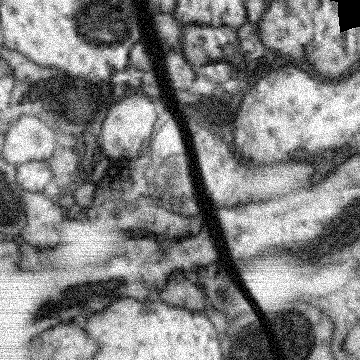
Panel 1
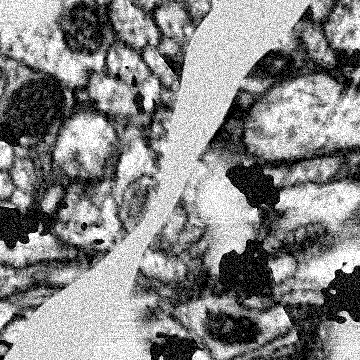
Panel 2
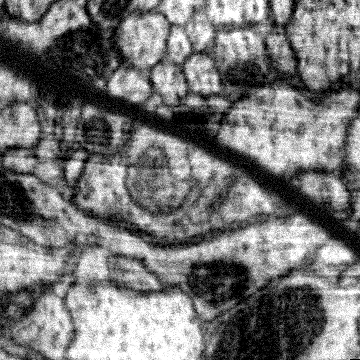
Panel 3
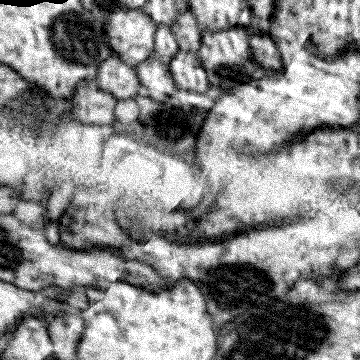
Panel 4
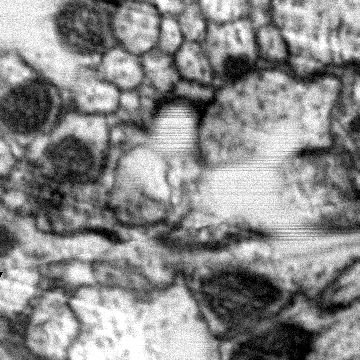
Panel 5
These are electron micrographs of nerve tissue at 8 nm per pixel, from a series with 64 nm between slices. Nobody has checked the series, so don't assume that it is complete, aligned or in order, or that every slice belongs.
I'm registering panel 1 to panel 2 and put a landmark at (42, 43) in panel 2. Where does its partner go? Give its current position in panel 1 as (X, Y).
(50, 35)

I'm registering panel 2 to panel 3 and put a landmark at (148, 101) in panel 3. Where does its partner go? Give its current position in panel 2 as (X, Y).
(145, 82)

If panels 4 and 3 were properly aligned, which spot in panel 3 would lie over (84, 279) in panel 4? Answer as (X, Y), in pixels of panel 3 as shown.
(99, 241)

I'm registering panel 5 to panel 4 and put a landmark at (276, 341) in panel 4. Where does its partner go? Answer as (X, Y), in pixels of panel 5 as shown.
(270, 350)

